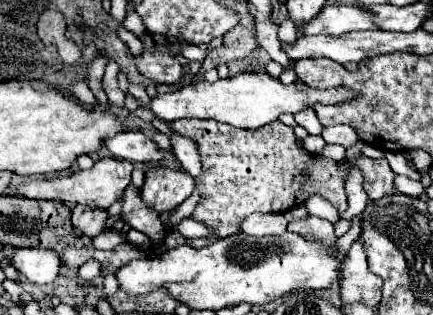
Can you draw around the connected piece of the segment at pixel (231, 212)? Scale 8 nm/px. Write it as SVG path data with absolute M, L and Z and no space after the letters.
M184 118L170 122L170 130L190 138L198 148L202 174L196 178L196 188L200 192L200 200L190 218L212 230L212 236L198 240L166 238L164 244L170 250L180 244L188 244L192 248L210 246L220 238L238 234L238 228L248 214L286 212L304 204L304 200L314 194L326 198L340 214L348 208L344 184L350 172L344 172L344 164L304 150L294 130L282 122L272 122L258 130L240 130L216 120Z

